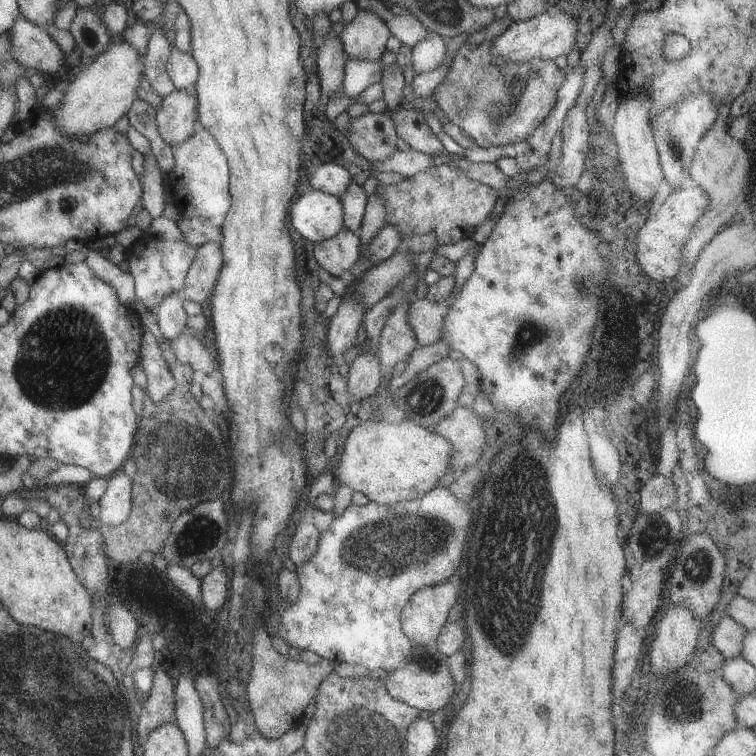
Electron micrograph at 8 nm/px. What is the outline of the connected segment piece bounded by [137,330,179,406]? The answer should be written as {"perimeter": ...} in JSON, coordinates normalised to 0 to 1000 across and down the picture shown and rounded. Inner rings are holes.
{"perimeter":[[[189,437],[187,442],[187,458],[184,458],[184,484],[189,489],[189,495],[194,497],[194,524],[197,529],[208,537],[216,526],[221,526],[226,521],[226,516],[234,513],[234,503],[229,503],[226,489],[221,487],[221,479],[213,471],[213,463],[208,458],[208,447]]]}

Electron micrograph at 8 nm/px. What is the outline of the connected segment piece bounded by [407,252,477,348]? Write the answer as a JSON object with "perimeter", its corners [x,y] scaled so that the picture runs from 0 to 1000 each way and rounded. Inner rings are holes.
{"perimeter":[[[623,333],[610,339],[604,347],[602,347],[602,381],[599,386],[583,397],[583,399],[570,399],[570,397],[552,397],[546,394],[546,399],[541,399],[541,429],[549,439],[549,447],[554,452],[554,458],[567,458],[573,452],[578,452],[583,447],[583,437],[586,437],[586,423],[594,413],[594,405],[599,402],[599,397],[604,394],[604,384],[607,378],[618,370],[618,365],[626,360],[626,352],[628,352],[628,341],[631,336],[626,339]]]}

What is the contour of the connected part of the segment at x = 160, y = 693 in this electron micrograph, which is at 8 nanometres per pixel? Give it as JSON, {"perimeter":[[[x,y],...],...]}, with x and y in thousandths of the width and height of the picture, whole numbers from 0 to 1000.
{"perimeter":[[[202,886],[202,902],[194,921],[189,921],[187,929],[187,944],[179,960],[184,984],[213,958],[221,958],[229,952],[231,944],[231,910],[226,907],[226,899],[218,889]]]}

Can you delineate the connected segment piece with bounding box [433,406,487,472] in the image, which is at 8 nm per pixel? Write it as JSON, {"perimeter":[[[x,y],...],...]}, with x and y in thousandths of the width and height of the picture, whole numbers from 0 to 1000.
{"perimeter":[[[604,537],[597,548],[591,548],[586,556],[581,556],[581,561],[573,563],[573,571],[594,582],[599,590],[594,624],[612,624],[631,614],[642,587],[642,561],[644,558],[636,556],[623,540]]]}

